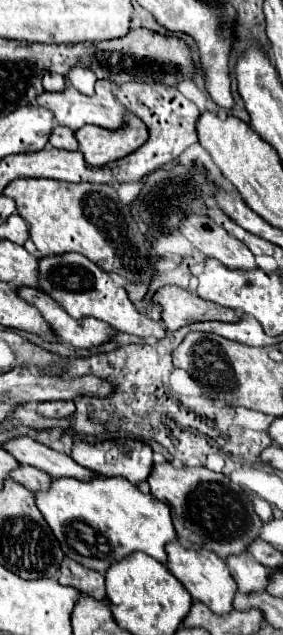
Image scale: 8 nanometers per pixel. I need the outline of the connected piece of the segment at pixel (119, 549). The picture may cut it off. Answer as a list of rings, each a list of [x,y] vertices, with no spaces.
[[[97,476],[85,482],[53,478],[47,490],[35,492],[35,502],[65,556],[101,574],[131,552],[145,552],[165,564],[165,544],[175,540],[169,506],[121,476]]]

